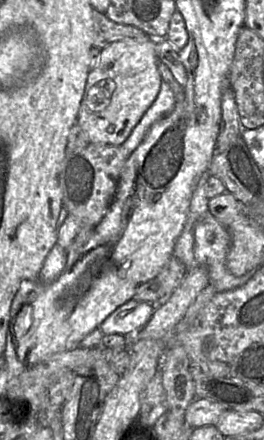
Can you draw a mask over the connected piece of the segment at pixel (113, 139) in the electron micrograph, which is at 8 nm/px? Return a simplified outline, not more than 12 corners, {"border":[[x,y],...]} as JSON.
{"border":[[156,39],[100,51],[76,123],[121,146],[163,82]]}

